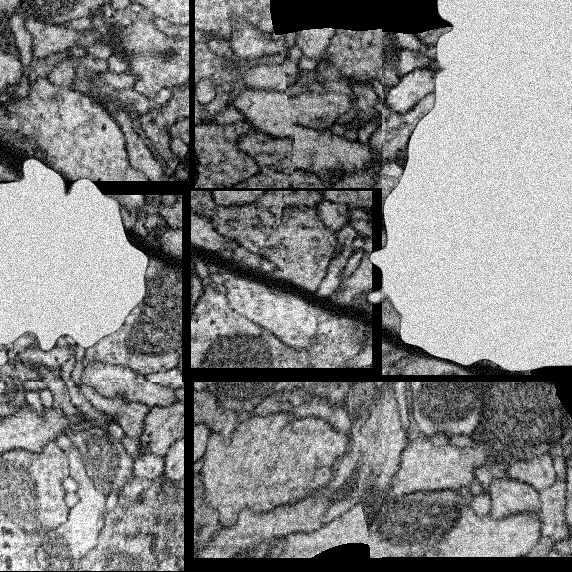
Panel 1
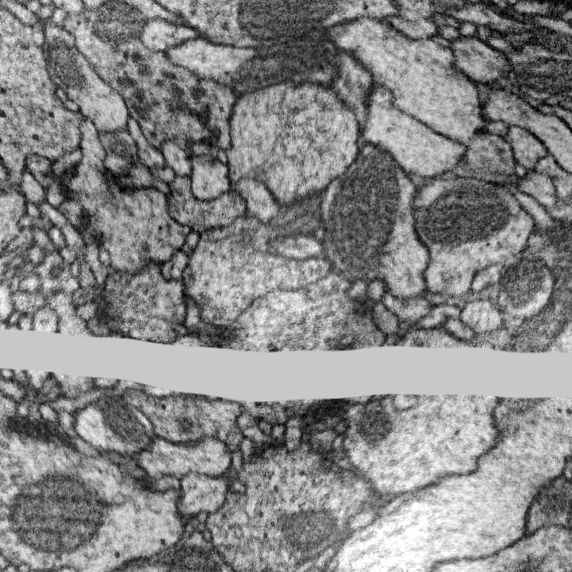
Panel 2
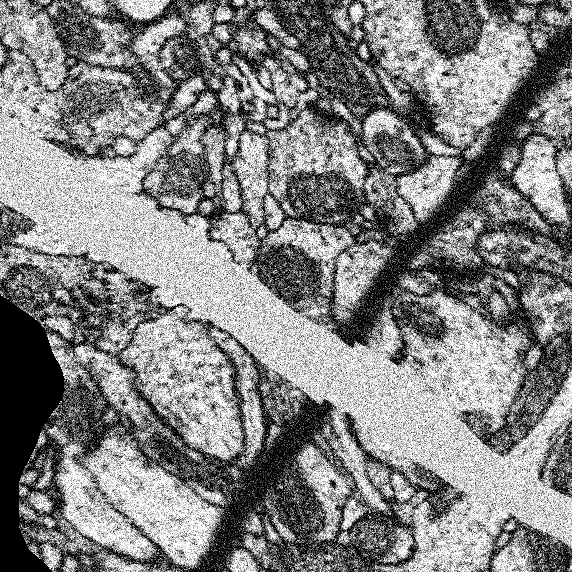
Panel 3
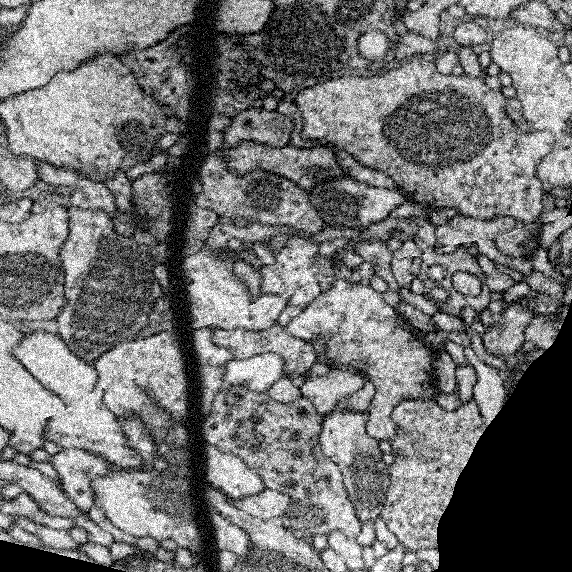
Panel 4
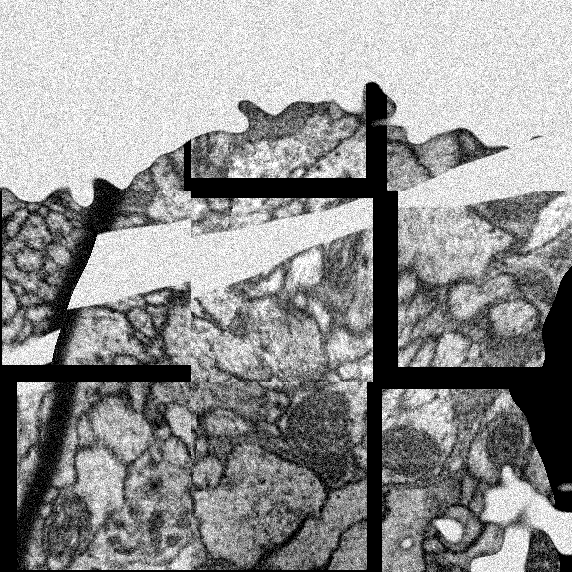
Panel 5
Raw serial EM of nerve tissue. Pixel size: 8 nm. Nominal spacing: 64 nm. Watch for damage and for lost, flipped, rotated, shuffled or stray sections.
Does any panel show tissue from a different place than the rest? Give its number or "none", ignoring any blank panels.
none

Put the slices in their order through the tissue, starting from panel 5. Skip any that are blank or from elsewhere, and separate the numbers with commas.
5, 4, 2, 3, 1

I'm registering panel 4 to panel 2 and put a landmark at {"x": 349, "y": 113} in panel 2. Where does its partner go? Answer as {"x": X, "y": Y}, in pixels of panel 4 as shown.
{"x": 142, "y": 386}

